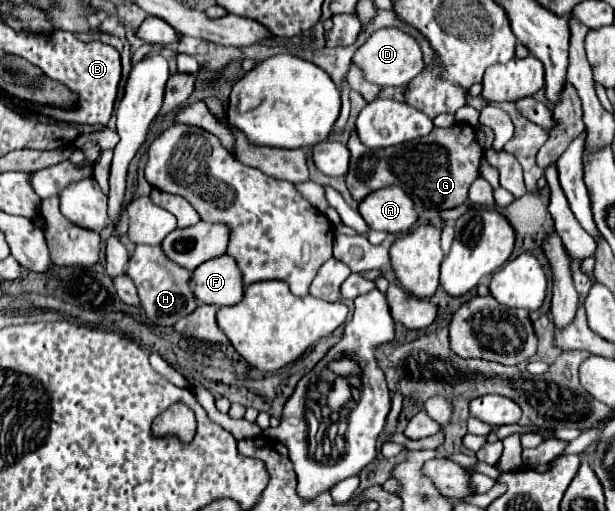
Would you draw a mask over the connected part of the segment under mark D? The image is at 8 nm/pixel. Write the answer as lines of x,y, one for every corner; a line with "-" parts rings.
380,28
356,50
354,62
364,70
364,76
368,82
374,82
378,86
402,86
408,84
412,78
416,78
424,70
424,58
420,44
414,36
402,32
400,28

